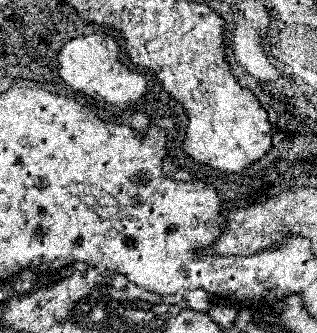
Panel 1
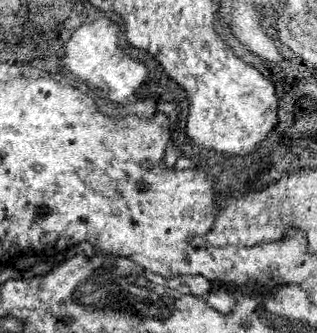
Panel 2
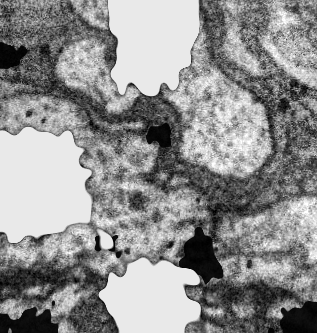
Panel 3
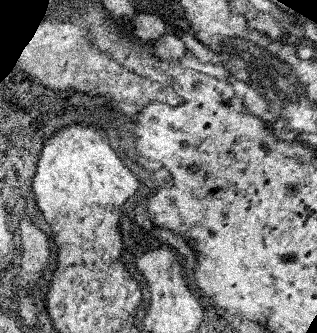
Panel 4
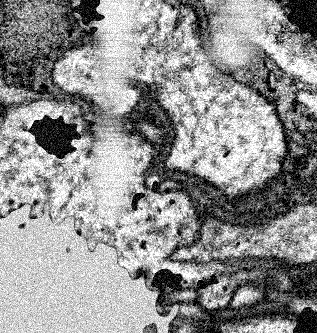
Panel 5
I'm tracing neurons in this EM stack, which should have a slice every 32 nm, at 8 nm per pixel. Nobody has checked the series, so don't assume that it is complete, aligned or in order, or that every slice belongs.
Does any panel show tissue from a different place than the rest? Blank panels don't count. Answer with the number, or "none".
none

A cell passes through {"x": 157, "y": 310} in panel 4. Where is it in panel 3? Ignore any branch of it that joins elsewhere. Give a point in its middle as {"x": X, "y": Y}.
{"x": 83, "y": 67}

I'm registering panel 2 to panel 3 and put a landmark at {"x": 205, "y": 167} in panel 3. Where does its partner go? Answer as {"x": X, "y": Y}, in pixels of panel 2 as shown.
{"x": 209, "y": 149}

